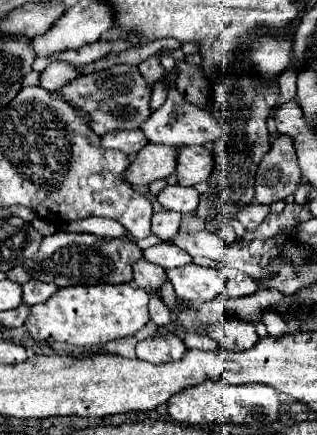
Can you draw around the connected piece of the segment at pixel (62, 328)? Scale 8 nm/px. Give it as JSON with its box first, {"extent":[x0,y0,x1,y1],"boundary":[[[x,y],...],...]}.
{"extent":[26,284,150,350],"boundary":[[[130,284],[58,288],[48,302],[30,308],[26,328],[36,342],[46,342],[48,346],[62,342],[62,344],[74,344],[78,348],[96,350],[112,340],[128,338],[140,332],[150,322],[148,300],[150,296],[146,290],[132,288]]]}

